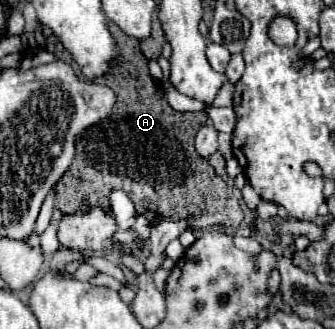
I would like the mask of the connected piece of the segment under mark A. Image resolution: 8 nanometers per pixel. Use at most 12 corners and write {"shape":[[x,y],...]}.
{"shape":[[140,43],[104,79],[106,119],[76,141],[54,207],[122,189],[156,221],[238,227],[194,149],[206,113],[174,111]]}

